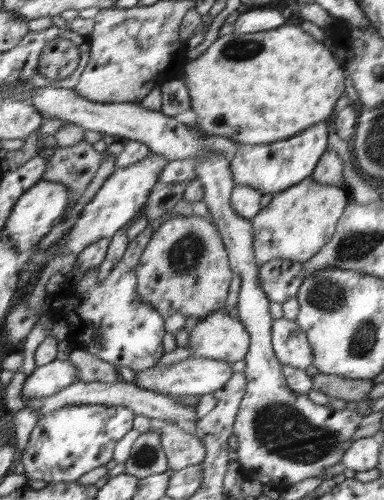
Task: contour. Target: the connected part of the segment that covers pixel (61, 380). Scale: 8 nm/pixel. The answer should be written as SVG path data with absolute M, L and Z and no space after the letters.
M55 358L52 362L37 366L23 381L21 396L27 398L57 399L61 390L77 380L77 366L67 360Z

